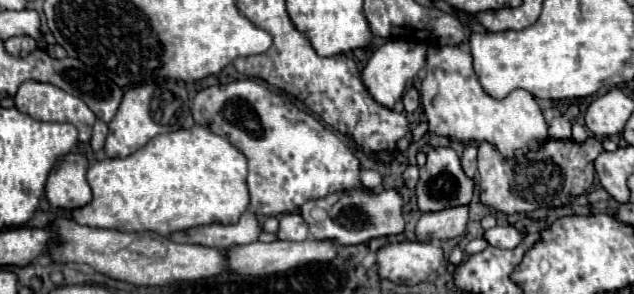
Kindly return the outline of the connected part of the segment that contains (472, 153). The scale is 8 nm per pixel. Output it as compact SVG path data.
M467 145L463 155L461 155L461 165L463 171L467 173L467 177L473 177L477 171L477 147L475 145Z

